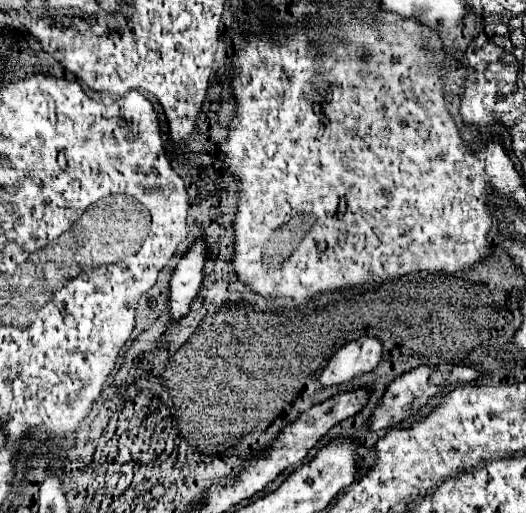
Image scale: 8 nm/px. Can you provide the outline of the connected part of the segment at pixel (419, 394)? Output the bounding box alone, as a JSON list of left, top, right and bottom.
[371,366,439,430]

